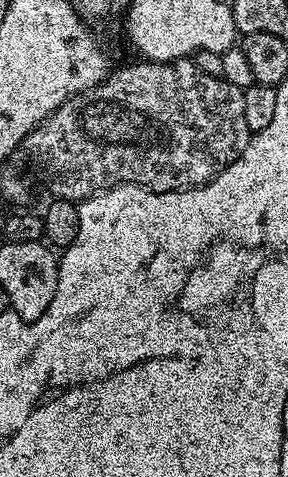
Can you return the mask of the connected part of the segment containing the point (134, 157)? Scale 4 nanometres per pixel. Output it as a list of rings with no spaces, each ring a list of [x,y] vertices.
[[[192,58],[183,60],[170,60],[167,64],[157,64],[155,62],[139,62],[132,64],[129,68],[120,68],[109,71],[108,76],[100,84],[94,85],[90,90],[77,92],[71,96],[58,110],[54,110],[46,119],[33,130],[22,145],[22,153],[28,159],[28,164],[32,167],[32,172],[44,183],[44,188],[53,197],[61,200],[79,202],[87,200],[89,196],[97,196],[99,192],[105,192],[107,188],[113,188],[119,184],[140,184],[146,190],[153,192],[178,192],[181,188],[193,186],[203,186],[209,180],[214,179],[230,162],[234,162],[246,150],[250,133],[246,126],[246,98],[244,89],[234,86],[223,76],[211,76],[203,73],[195,65]]]

